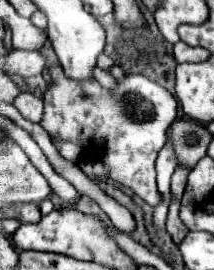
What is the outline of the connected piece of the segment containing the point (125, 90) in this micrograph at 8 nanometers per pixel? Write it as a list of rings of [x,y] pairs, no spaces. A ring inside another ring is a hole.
[[[49,64],[49,78],[47,90],[43,92],[43,118],[41,126],[49,132],[49,136],[59,138],[59,142],[73,142],[79,144],[87,154],[93,154],[103,162],[103,166],[109,170],[111,180],[131,188],[137,196],[141,196],[149,206],[157,206],[163,202],[161,192],[155,184],[155,160],[159,150],[167,142],[167,130],[177,118],[177,100],[173,94],[169,94],[165,88],[161,88],[157,82],[149,80],[143,74],[127,72],[121,80],[117,80],[117,86],[113,90],[103,88],[97,80],[87,80],[87,84],[79,84],[77,80],[71,80],[65,76],[61,64]]]

